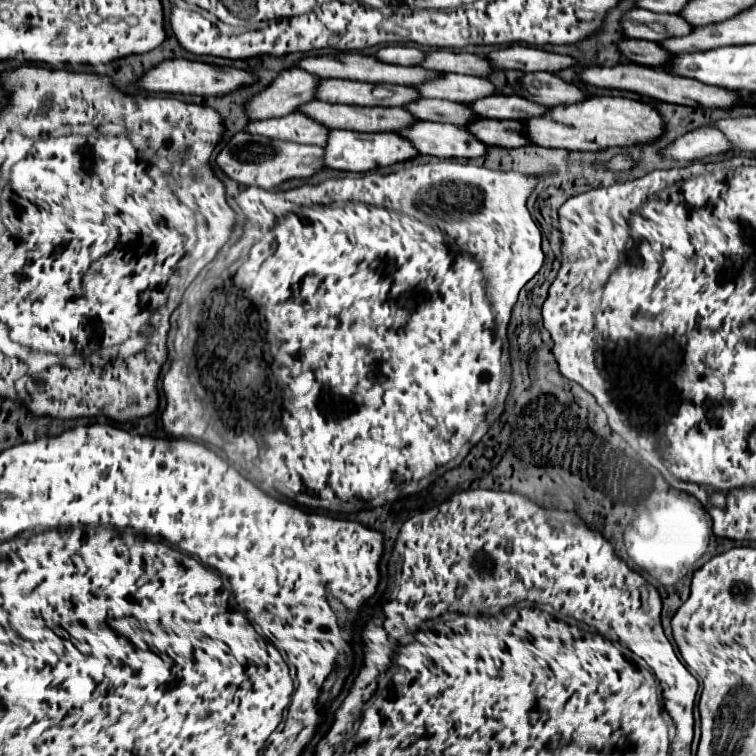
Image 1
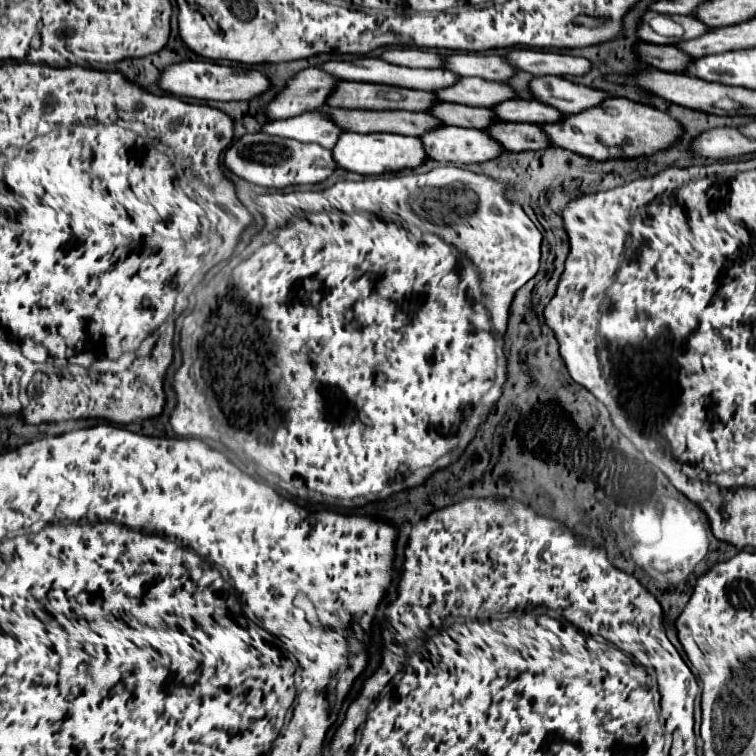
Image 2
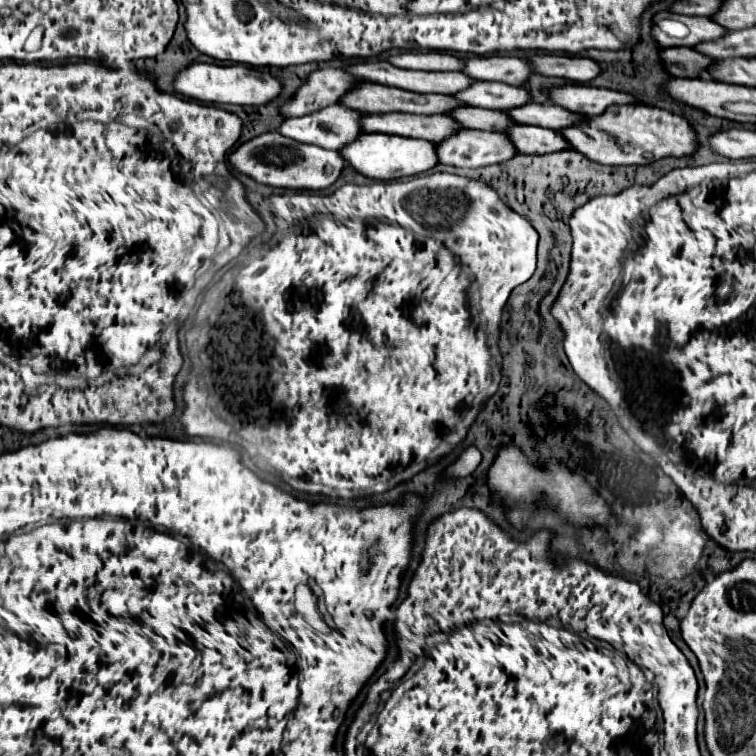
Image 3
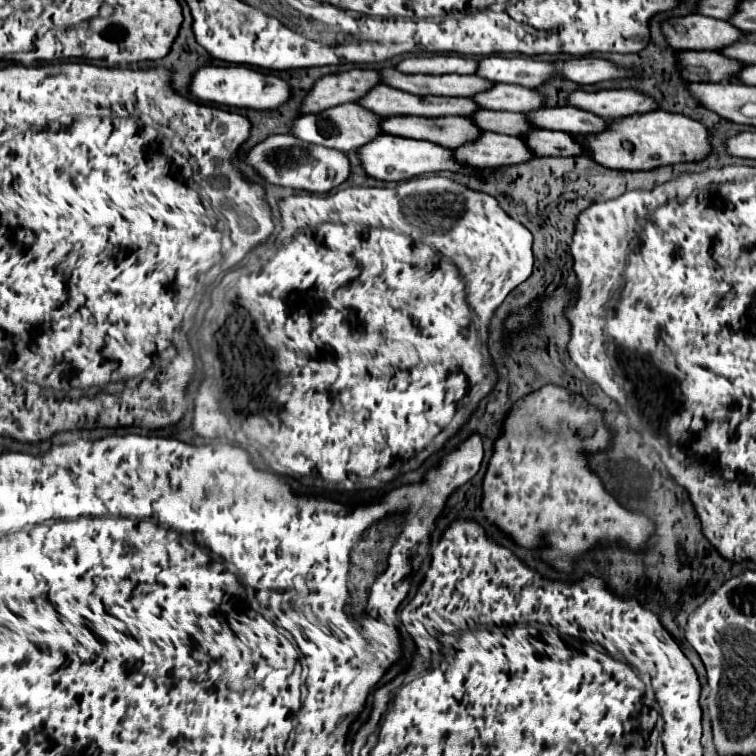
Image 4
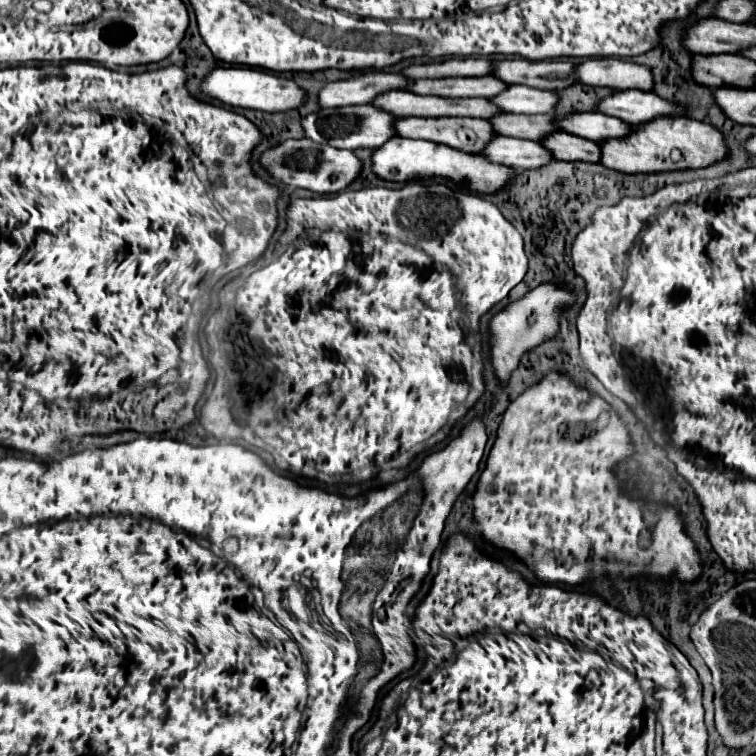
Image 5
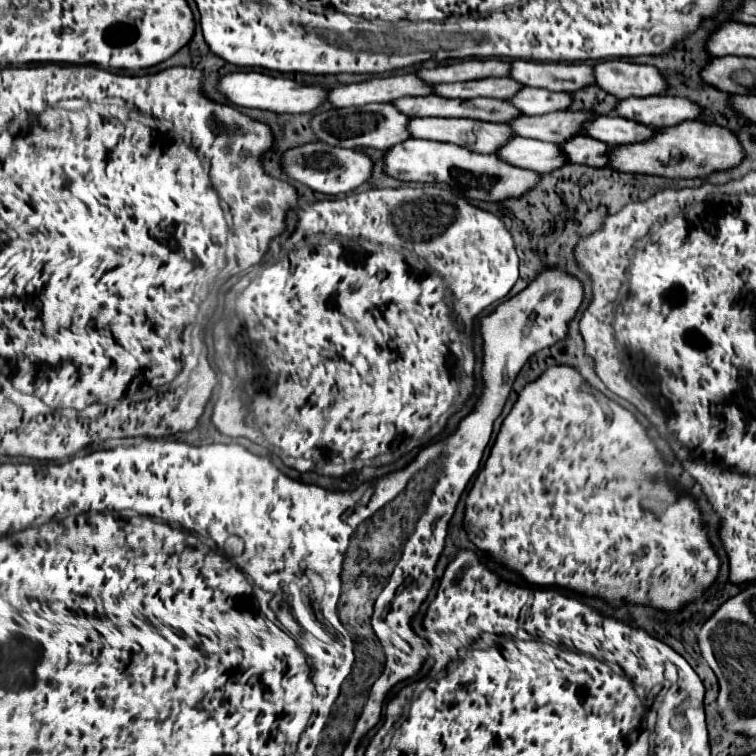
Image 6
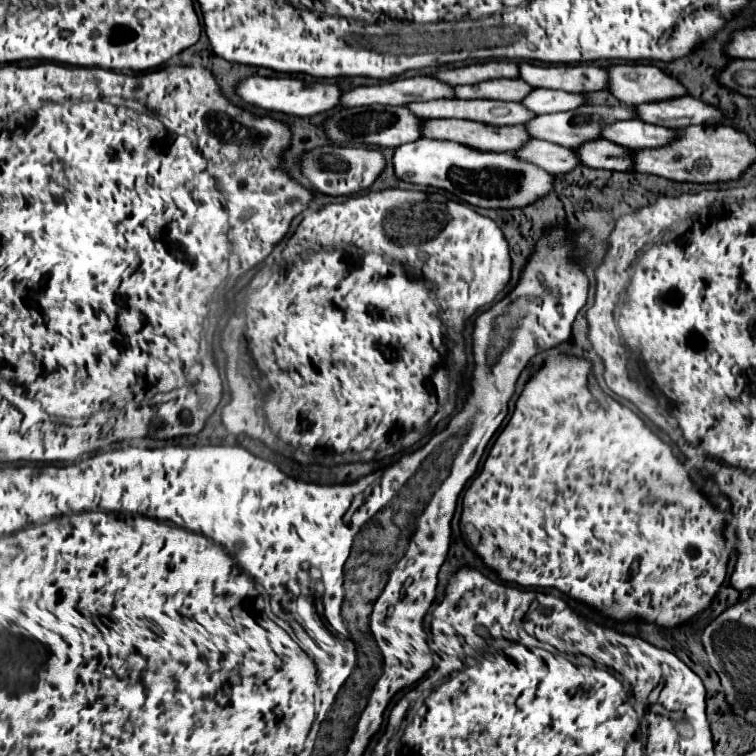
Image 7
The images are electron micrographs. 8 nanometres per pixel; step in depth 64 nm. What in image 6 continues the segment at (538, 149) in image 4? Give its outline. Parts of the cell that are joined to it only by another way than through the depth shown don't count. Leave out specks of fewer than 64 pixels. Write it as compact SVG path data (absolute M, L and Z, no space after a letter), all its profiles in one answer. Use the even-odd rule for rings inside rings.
M574 136L568 142L558 144L568 162L586 164L594 168L608 166L608 144L590 136Z

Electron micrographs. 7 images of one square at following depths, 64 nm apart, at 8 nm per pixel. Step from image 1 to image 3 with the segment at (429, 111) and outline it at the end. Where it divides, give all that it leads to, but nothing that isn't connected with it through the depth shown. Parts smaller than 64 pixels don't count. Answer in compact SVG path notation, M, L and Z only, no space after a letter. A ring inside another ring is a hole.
M460 106L448 112L448 116L464 128L492 130L492 132L504 132L508 126L514 124L500 110L486 110L486 108L476 108L476 106Z

